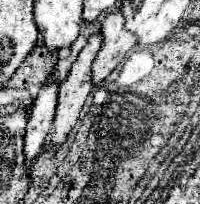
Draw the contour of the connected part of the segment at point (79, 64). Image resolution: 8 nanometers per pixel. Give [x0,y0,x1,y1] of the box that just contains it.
[52,34,104,144]

